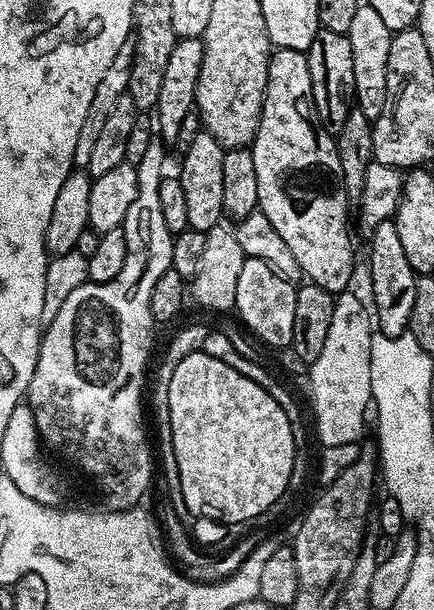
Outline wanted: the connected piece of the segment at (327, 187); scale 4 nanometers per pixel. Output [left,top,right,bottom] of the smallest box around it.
[252,49,354,295]

